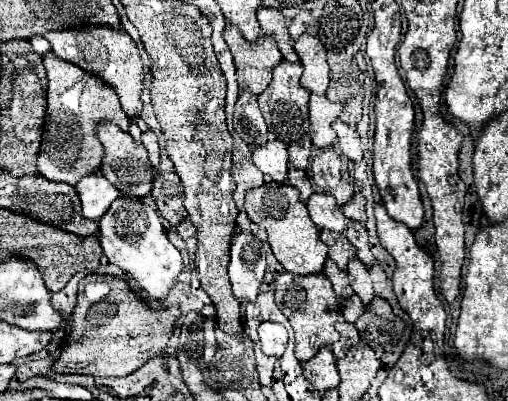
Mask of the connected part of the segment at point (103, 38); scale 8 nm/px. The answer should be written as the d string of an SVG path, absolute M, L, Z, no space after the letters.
M89 26L89 28L65 30L65 32L63 30L61 32L47 32L43 36L49 40L55 56L83 68L85 72L97 76L107 86L111 86L117 92L121 108L127 114L127 118L131 122L137 118L137 114L143 108L141 90L143 90L143 74L145 72L143 72L143 62L141 62L139 50L127 32L111 30L107 26L97 26L97 28Z

